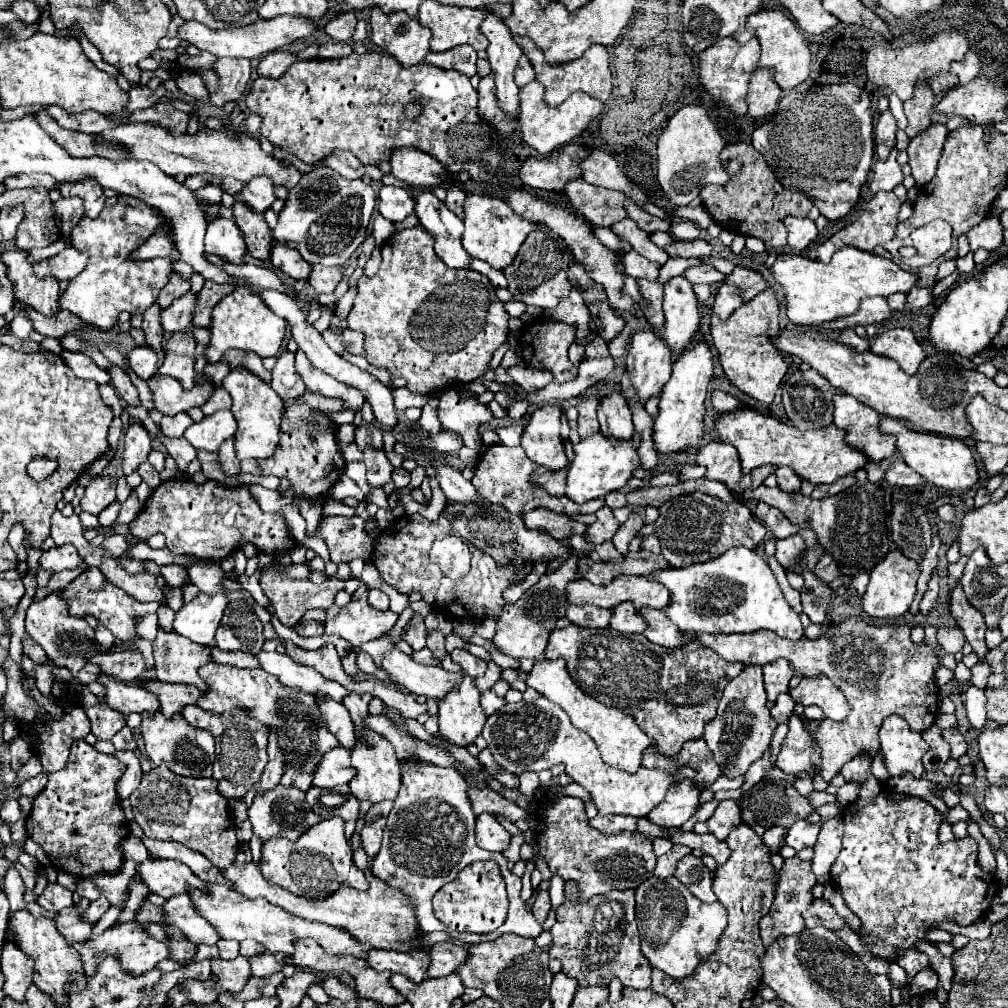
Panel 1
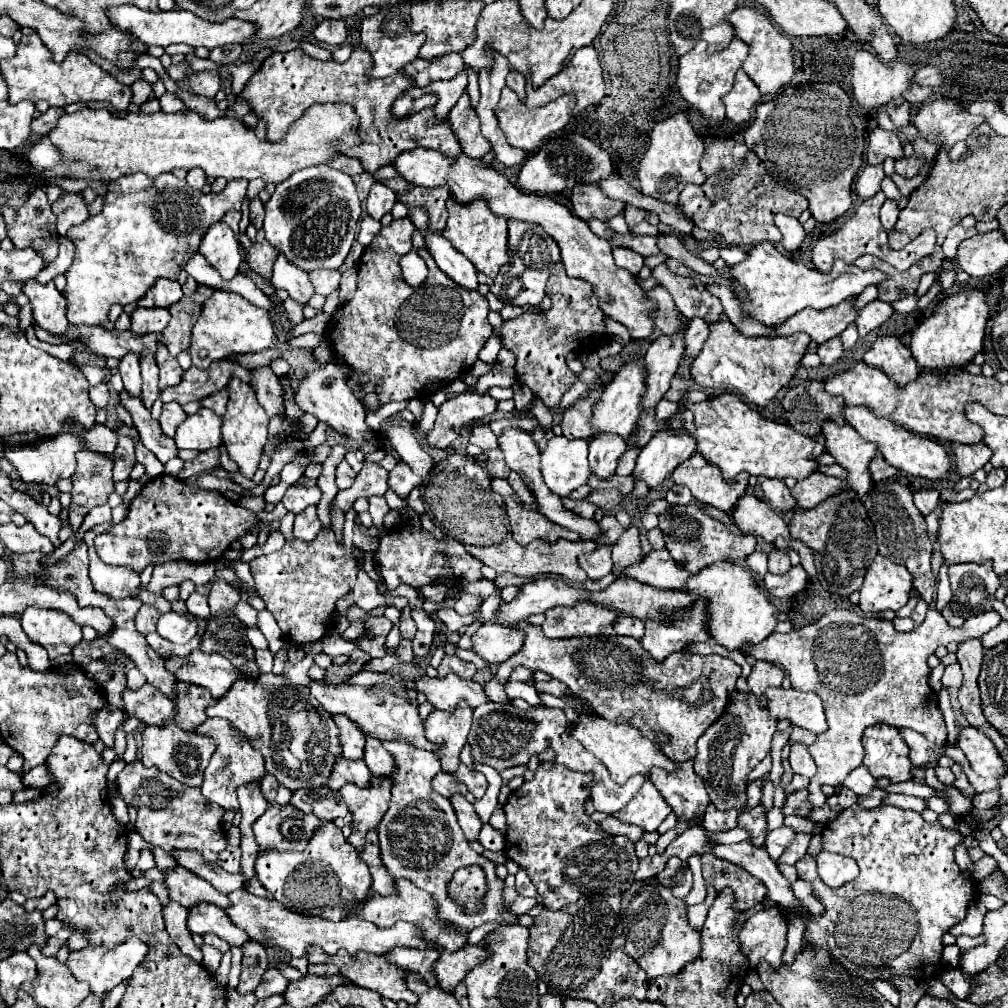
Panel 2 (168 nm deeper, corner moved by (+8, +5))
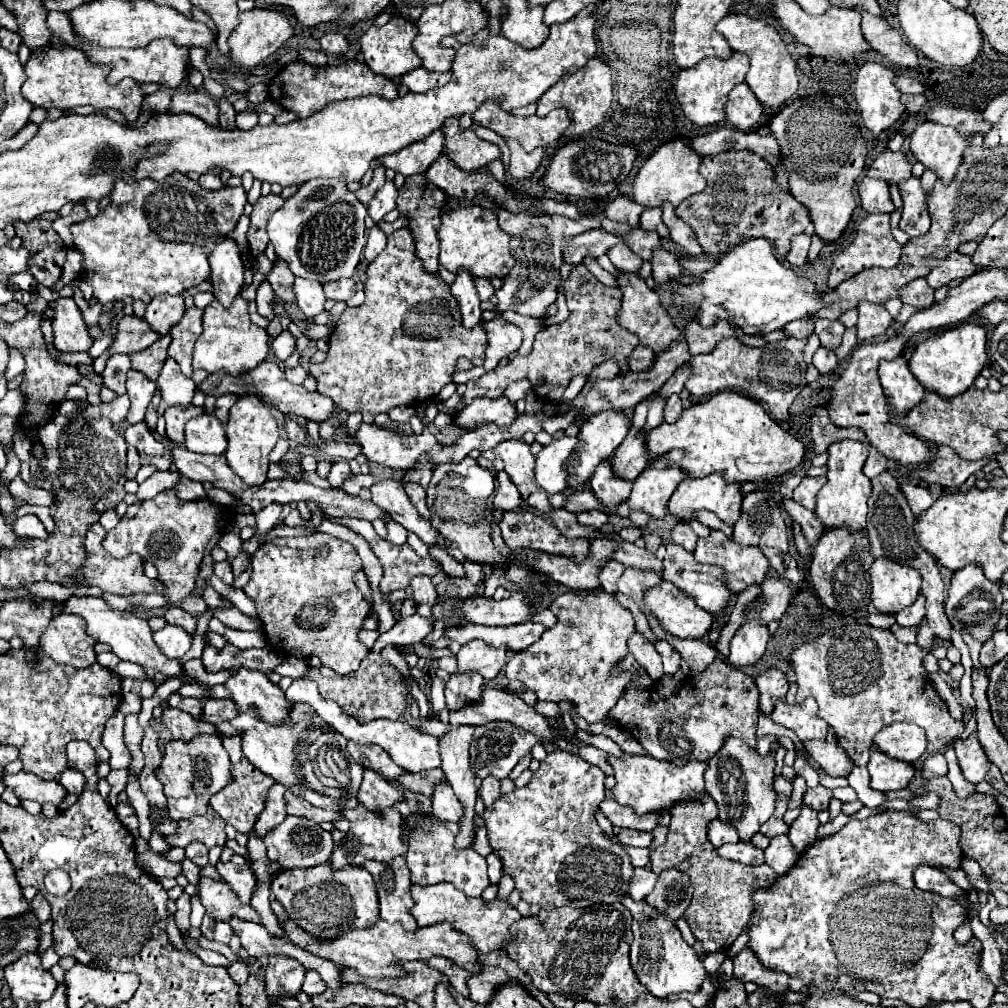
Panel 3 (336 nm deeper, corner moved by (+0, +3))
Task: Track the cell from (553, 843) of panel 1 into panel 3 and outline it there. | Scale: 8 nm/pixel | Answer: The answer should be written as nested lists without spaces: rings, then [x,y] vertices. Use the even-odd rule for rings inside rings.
[[[552,750],[540,768],[532,774],[532,780],[524,788],[514,788],[510,794],[500,796],[490,810],[482,814],[488,830],[488,842],[492,852],[502,860],[502,872],[512,876],[514,888],[528,904],[540,904],[544,910],[552,908],[586,908],[588,904],[614,904],[628,894],[628,878],[632,876],[630,856],[622,846],[608,840],[596,822],[598,804],[604,800],[606,774],[588,764],[576,754],[566,750]]]

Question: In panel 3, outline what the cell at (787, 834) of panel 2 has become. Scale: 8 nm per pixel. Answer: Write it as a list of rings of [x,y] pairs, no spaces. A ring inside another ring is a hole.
[[[776,836],[770,840],[770,846],[764,850],[766,864],[776,872],[776,878],[784,876],[798,860],[796,848],[790,844],[788,836]]]

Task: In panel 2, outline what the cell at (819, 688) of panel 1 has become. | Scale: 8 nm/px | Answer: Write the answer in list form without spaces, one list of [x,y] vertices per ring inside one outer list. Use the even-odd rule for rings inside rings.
[[[768,688],[768,710],[770,716],[776,720],[788,718],[792,724],[812,730],[814,734],[824,732],[826,726],[826,714],[824,704],[816,692],[800,692],[794,688]]]

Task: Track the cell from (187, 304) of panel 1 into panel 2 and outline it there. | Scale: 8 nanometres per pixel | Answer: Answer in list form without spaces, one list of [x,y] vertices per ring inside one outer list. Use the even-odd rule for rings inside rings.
[[[136,308],[136,312],[132,314],[130,328],[134,334],[146,334],[146,332],[162,334],[168,322],[170,322],[168,308]]]

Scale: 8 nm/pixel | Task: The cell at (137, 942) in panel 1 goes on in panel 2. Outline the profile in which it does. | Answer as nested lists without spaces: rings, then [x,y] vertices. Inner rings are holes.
[[[130,936],[126,938],[122,944],[118,944],[116,948],[108,950],[108,948],[102,948],[102,946],[86,946],[82,950],[76,950],[76,952],[70,952],[66,964],[72,972],[72,976],[76,980],[86,980],[92,988],[92,992],[96,994],[106,994],[110,992],[116,984],[128,980],[134,972],[134,968],[144,960],[144,956],[148,954],[148,944],[144,944],[142,940],[138,940],[136,936]]]

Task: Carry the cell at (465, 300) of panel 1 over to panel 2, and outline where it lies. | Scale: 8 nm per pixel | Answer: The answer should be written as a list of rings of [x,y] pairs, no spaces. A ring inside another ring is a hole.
[[[400,218],[392,220],[392,224],[384,226],[374,236],[358,262],[358,288],[354,298],[346,304],[340,304],[324,334],[336,362],[348,362],[354,368],[368,372],[370,380],[382,380],[376,390],[382,404],[390,400],[424,400],[438,392],[438,388],[444,388],[456,378],[462,378],[478,360],[478,352],[492,334],[492,326],[488,324],[490,308],[486,296],[482,296],[478,290],[468,290],[460,284],[454,284],[454,280],[436,266],[426,248],[418,248],[418,254],[428,264],[428,278],[416,288],[404,282],[398,262],[402,256],[414,250],[412,232],[414,224],[410,218]]]

